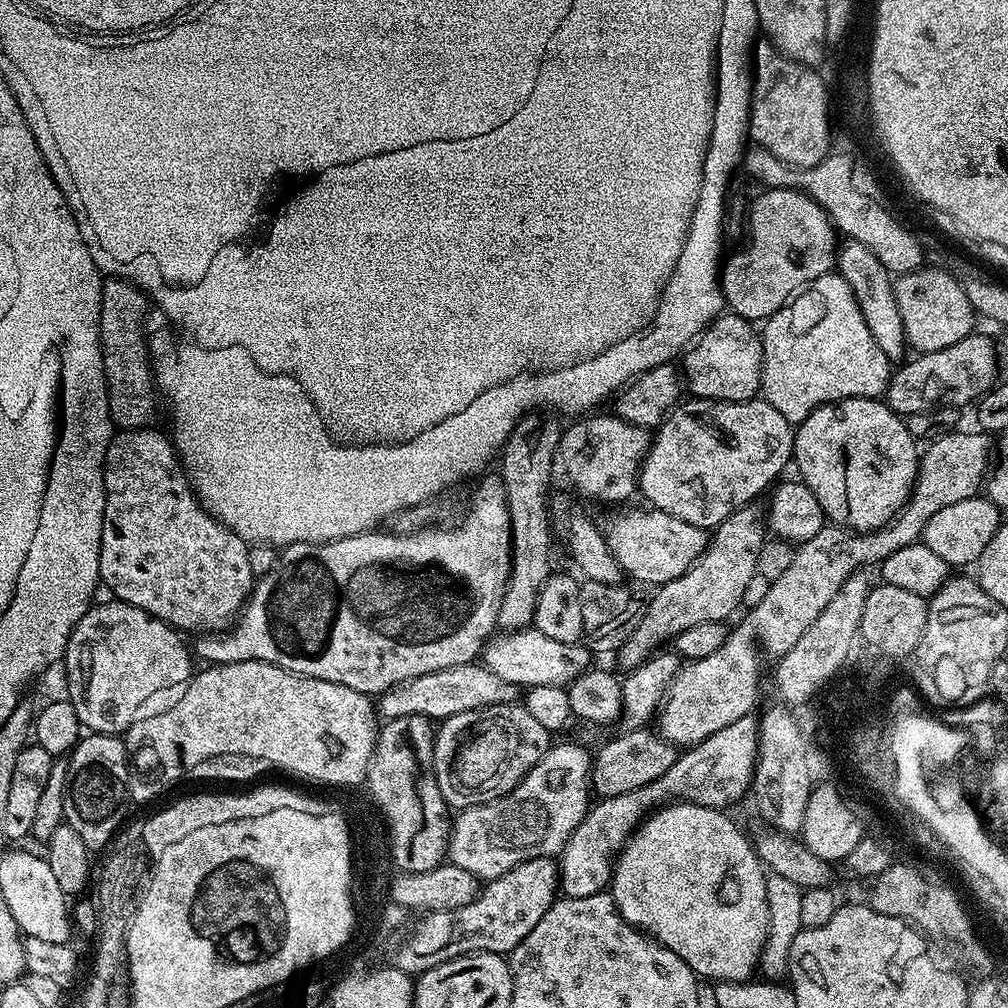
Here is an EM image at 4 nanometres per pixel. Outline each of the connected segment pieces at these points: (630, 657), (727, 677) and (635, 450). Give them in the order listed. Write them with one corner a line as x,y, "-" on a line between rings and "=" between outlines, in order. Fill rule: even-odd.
742,507
725,518
711,533
708,549
696,559
694,566
653,591
656,593
652,601
644,604
638,626
614,653
614,659
624,670
642,666
657,649
667,645
664,644
667,640
668,643
675,641
682,630
690,630
690,626
698,626
701,622
727,621
727,616
743,605
746,586
756,575
758,550
762,550
766,539
766,512
763,507
756,507
=
975,431
948,432
945,436
938,437
925,452
923,449
916,469
916,485
912,488
910,498
904,503
904,509
878,530
853,532
843,526
826,526
818,534
814,534
814,538
799,545
794,554
794,562
790,562
790,567
779,578
771,581
766,598
744,612
744,621
736,629
733,627
729,631
728,640
722,642
722,646
718,646
718,650
714,650
714,654
706,658
681,663
674,682
668,687
664,703
658,709
659,735
669,744
677,746
701,744
718,730
749,715
760,696
760,648
756,644
761,644
772,658
784,656
786,650
790,650
790,646
795,646
798,638
806,634
810,622
814,622
814,618
822,614
826,602
830,602
830,598
838,594
842,582
846,582
850,574
867,569
867,564
878,566
886,558
890,558
894,550
902,550
902,546
917,543
923,537
926,522
930,522
930,518
934,518
934,514
938,514
942,506
954,506
954,502
962,502
981,491
994,460
994,440
983,431
=
600,414
573,419
572,425
563,429
558,460
561,465
564,463
569,482
582,495
616,504
619,500
628,500
632,495
637,495
640,466
648,452
650,432
615,414
596,415

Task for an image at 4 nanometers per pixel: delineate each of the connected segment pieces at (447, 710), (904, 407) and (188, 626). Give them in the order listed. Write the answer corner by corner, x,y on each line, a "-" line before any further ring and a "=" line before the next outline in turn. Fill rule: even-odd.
473,662
462,666
450,666
434,674
422,674
404,684
379,693
378,712
385,721
406,718
407,716
426,716
433,722
445,720
448,716
463,712
477,712
479,708
495,704
511,704
517,699
517,685
498,678
483,662
=
979,334
962,338
962,342
946,346
946,350
913,355
889,375
886,403
891,412
897,412
901,418
916,416
923,408
936,408
939,404
971,405
997,383
996,364
997,341
=
145,426
113,435
104,459
104,521
100,543
100,578
115,599
138,606
181,633
215,634
236,623
252,593
249,545
205,510
167,435

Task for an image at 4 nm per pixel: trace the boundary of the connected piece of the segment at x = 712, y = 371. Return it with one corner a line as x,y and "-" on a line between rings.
728,310
716,317
699,336
694,343
683,353
684,368
682,364
682,380
692,391
693,397
706,400
729,400
730,402
742,402
743,400
755,400
761,391
760,375
764,369
764,341
757,325
750,320
743,320
735,312

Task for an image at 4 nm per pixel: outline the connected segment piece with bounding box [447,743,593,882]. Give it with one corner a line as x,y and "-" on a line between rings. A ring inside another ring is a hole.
556,744
549,747
536,765
528,771
502,798
491,800
485,804
475,804
469,808
459,809
450,824
448,834
447,859
454,866
468,870
481,882
496,880
502,874
514,870
527,860
555,857
564,849
564,844
574,834
574,830
583,822
584,815
590,807
590,777
592,775
593,757
580,744

